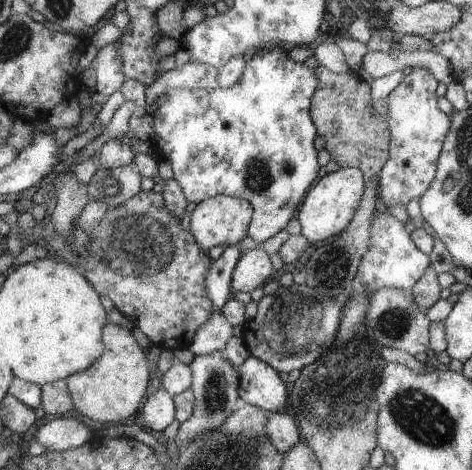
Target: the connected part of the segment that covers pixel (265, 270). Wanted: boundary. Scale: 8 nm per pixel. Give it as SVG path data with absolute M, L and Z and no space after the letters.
M261 246L247 251L235 267L231 286L233 292L253 292L272 279L274 264Z

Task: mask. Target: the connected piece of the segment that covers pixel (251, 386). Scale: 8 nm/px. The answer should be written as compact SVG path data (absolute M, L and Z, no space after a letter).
M250 355L238 372L241 378L241 396L245 402L271 413L284 410L289 404L288 386L270 363Z

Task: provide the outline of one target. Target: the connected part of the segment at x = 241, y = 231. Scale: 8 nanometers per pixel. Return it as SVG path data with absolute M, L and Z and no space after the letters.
M217 195L191 208L189 230L205 251L210 251L213 246L227 248L239 244L241 240L250 236L250 224L253 217L254 206L248 200L231 195Z

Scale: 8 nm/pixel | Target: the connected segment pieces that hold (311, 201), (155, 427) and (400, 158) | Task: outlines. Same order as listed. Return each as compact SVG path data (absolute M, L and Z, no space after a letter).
M355 167L339 168L337 172L322 174L319 182L307 193L297 212L299 222L302 224L302 234L311 243L317 244L327 240L329 236L341 234L355 213L362 205L362 198L366 189L366 177L361 169Z
M164 389L153 392L144 403L142 419L146 430L163 432L176 419L177 409L174 396Z
M417 67L389 98L390 157L380 178L380 198L387 210L391 211L396 206L405 207L415 198L420 200L435 180L437 163L452 127L452 119L437 106L439 81L429 69Z

